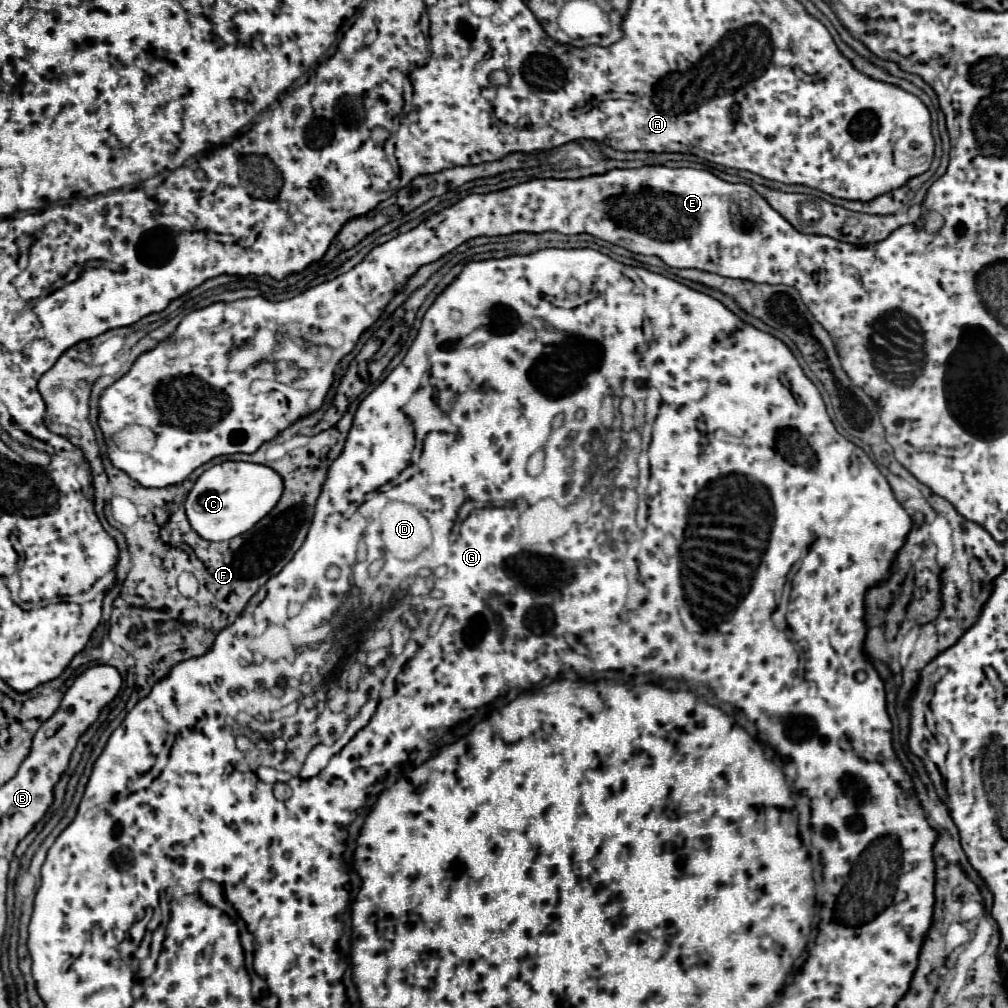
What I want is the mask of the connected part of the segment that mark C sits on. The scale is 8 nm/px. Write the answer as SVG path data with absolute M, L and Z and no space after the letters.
M224 461L206 469L194 483L186 497L184 509L192 529L206 541L228 541L252 529L262 517L266 517L278 503L284 491L280 475L258 463Z

